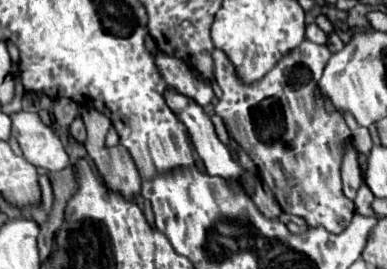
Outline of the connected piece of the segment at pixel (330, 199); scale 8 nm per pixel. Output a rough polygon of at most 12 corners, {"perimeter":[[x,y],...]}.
{"perimeter":[[304,39],[244,85],[214,49],[214,111],[282,211],[354,215],[342,115],[316,113],[332,51]]}

